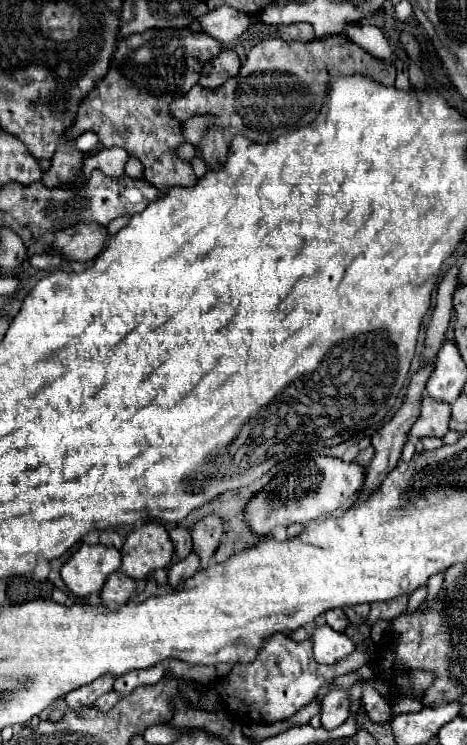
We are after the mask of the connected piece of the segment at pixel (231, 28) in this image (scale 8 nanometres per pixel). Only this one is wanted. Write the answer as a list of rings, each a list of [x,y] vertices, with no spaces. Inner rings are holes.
[[[218,7],[218,11],[212,11],[210,15],[204,15],[200,19],[204,33],[210,37],[222,41],[224,45],[230,45],[236,41],[246,29],[250,29],[256,23],[262,23],[256,15],[246,15],[240,11],[234,11],[234,7]]]

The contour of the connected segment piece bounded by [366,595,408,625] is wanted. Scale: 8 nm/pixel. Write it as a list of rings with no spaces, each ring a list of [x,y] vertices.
[[[406,595],[402,599],[392,599],[390,603],[374,603],[366,621],[368,621],[368,625],[374,625],[378,619],[390,621],[390,619],[402,615],[406,611],[406,605],[408,605],[408,597]]]

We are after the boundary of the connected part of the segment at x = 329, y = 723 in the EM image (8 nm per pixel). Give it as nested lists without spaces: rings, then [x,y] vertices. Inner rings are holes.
[[[334,687],[322,701],[322,727],[336,729],[350,715],[350,691],[346,687]]]

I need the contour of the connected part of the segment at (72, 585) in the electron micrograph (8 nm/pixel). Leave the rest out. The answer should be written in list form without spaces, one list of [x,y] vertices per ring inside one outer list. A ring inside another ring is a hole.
[[[82,543],[80,549],[62,567],[62,579],[74,595],[88,597],[102,589],[108,575],[114,573],[120,563],[122,555],[118,549],[100,543]]]

